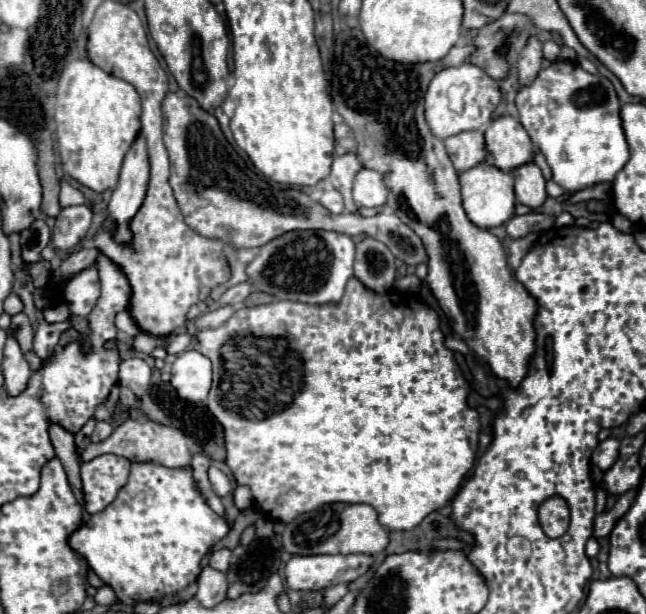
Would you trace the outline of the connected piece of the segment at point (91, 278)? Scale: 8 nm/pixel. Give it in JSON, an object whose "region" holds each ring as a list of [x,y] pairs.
{"region":[[[97,267],[85,269],[85,273],[73,277],[73,281],[69,281],[69,285],[65,287],[65,303],[69,311],[85,319],[97,305],[99,295],[101,295],[101,285],[97,277]]]}

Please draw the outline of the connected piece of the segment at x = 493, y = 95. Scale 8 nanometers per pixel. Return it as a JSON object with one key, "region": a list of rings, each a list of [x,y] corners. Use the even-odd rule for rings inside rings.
{"region":[[[463,63],[459,67],[447,67],[431,79],[429,89],[425,93],[425,117],[431,127],[431,133],[439,139],[445,139],[461,131],[481,129],[485,123],[491,121],[491,113],[495,111],[499,101],[501,101],[499,83],[491,79],[481,67],[473,63]]]}

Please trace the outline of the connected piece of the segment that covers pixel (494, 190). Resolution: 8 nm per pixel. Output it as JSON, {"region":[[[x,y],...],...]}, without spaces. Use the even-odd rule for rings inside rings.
{"region":[[[479,163],[463,173],[459,173],[463,209],[471,223],[481,229],[491,229],[509,221],[515,213],[515,193],[513,193],[513,173],[505,173],[489,163]]]}

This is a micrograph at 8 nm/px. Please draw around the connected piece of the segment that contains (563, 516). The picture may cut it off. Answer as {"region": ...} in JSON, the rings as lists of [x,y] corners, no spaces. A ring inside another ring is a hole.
{"region":[[[559,495],[549,497],[539,507],[539,523],[549,537],[565,535],[569,527],[569,507],[567,501]]]}

